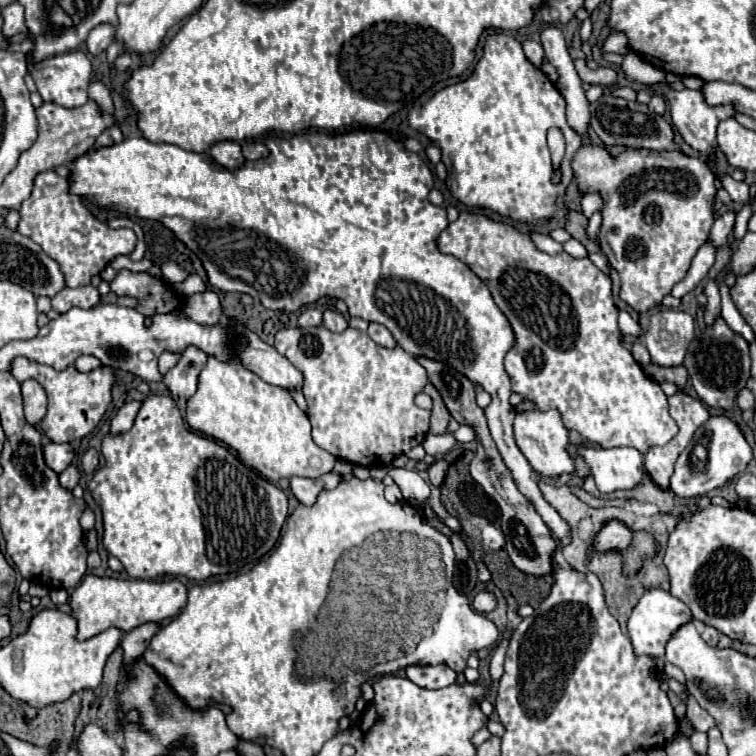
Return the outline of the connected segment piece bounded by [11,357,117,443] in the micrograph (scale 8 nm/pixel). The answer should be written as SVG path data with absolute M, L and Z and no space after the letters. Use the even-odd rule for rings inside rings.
M15 357L13 359L11 375L19 383L23 383L27 379L35 379L47 391L49 411L43 417L41 425L43 425L43 431L47 433L47 437L53 443L67 443L67 441L73 441L73 439L87 437L97 427L97 423L105 415L107 407L111 405L111 399L113 399L111 389L113 389L115 381L117 381L115 369L107 367L107 365L101 365L101 367L93 369L93 371L89 371L89 373L81 373L73 365L67 367L65 371L55 371L49 365L35 363L35 361L27 359L27 357ZM45 419L47 419L47 425L45 425Z

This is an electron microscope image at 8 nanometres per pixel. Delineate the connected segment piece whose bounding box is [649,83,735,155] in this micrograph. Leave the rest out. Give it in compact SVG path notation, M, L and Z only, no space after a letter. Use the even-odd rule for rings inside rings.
M655 83L655 85L649 85L649 87L651 87L651 91L663 95L663 97L667 99L667 103L671 105L671 119L673 119L673 125L675 125L677 131L681 133L683 141L685 141L687 145L691 145L693 149L697 149L699 153L711 155L713 149L715 149L715 145L717 145L717 141L715 141L715 129L717 129L719 121L733 117L735 109L733 109L731 105L709 107L699 91L691 91L691 89L675 91L675 89L671 89L667 83Z

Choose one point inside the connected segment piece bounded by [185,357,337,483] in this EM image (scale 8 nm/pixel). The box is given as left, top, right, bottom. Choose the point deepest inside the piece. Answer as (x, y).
(260, 421)

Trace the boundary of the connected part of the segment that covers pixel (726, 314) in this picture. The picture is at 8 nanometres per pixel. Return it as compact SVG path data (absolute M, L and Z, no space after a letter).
M717 275L717 281L719 281L719 291L721 291L721 317L725 319L725 323L737 333L741 335L743 339L747 339L749 343L755 341L755 335L751 331L751 327L743 321L743 317L739 315L739 311L735 309L733 301L731 301L731 295L729 295L729 287L725 285L725 281L721 279L721 275Z

